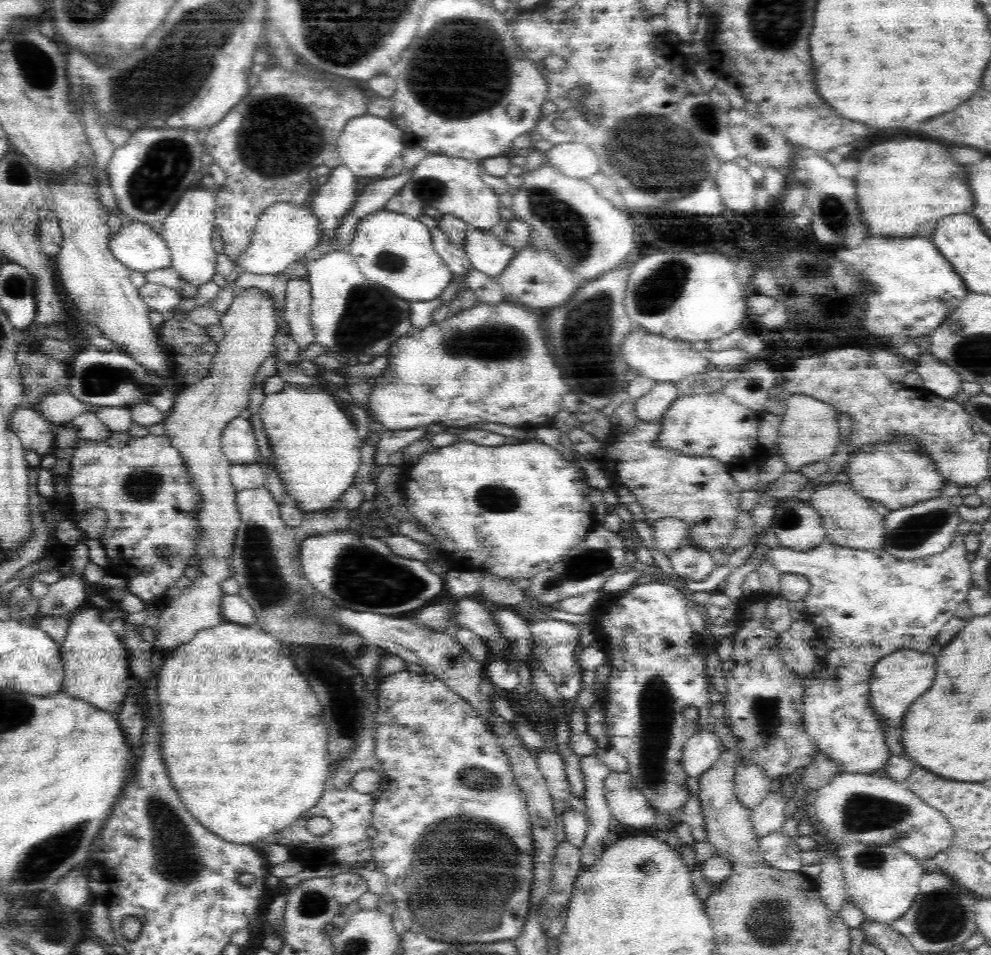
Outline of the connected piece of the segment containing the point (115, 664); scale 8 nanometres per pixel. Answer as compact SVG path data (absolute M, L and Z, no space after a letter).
M82 606L71 615L68 632L61 644L64 665L64 682L61 690L117 716L125 696L136 688L136 682L132 681L128 651L116 631L112 630L111 621L102 617L103 611L95 606Z

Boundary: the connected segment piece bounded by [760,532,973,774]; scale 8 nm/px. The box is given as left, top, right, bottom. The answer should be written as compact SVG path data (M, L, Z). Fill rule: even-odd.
M957 532L944 552L917 558L895 559L882 549L855 549L835 545L825 540L820 546L805 551L790 547L775 547L760 556L760 562L770 559L781 573L806 576L810 592L806 596L806 619L822 634L827 653L816 667L810 684L804 686L804 720L806 733L814 740L817 753L824 753L842 765L842 773L872 774L884 770L890 756L885 743L882 719L871 705L869 678L874 665L895 650L926 651L936 642L941 630L954 618L958 604L966 600L971 583L971 554L964 544L965 536Z

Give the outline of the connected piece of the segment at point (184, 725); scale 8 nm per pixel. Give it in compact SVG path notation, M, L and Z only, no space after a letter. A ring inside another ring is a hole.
M225 621L218 626L201 630L196 633L190 642L178 646L169 652L165 658L157 661L155 676L157 680L158 704L162 710L162 750L161 758L166 762L168 776L172 781L174 789L178 791L186 808L202 822L207 829L210 829L219 837L231 843L252 844L260 842L263 837L277 833L290 824L294 824L308 808L316 806L324 792L326 781L329 777L329 768L332 760L328 760L328 735L324 718L320 716L320 704L316 702L316 694L310 690L308 680L300 674L296 668L290 652L286 646L282 646L273 634L258 629L255 626L240 626L234 622Z

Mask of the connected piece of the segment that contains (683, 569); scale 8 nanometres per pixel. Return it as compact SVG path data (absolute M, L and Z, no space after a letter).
M684 543L670 554L673 571L684 580L704 580L718 566L707 550Z

